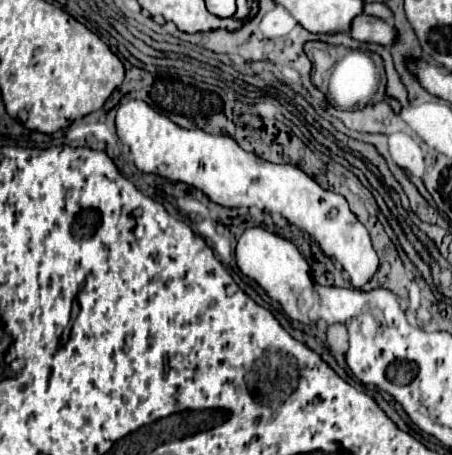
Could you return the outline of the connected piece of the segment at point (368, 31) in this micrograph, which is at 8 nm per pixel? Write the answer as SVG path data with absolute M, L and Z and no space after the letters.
M359 15L355 17L351 25L351 37L363 43L377 43L377 45L393 45L397 41L397 31L393 25L385 23L383 19L371 17L371 15Z

